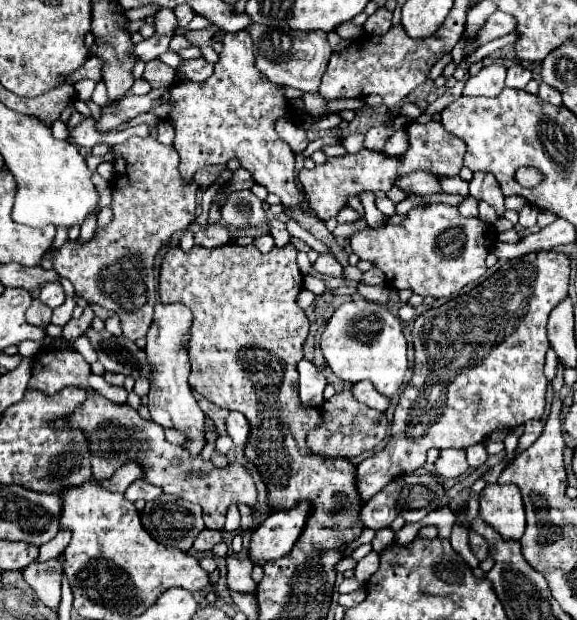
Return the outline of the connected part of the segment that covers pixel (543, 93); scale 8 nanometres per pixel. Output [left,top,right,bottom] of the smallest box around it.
[539,83,561,105]

